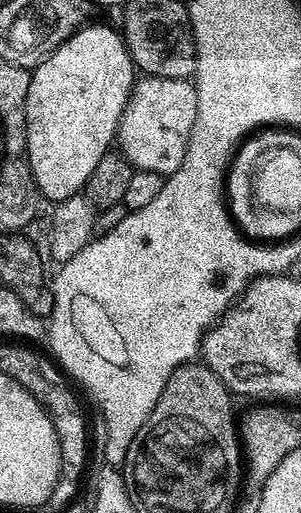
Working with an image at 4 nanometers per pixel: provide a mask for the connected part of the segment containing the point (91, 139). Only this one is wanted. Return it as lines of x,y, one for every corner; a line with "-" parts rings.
91,24
81,25
65,42
57,49
54,49
45,60
38,63
37,67
31,72
31,87
27,87
27,151
25,153
29,156
29,166
31,167
31,175
35,175
35,184
39,187
41,194
51,203
78,196
84,190
87,179
91,179
91,171
95,171
95,167
99,164
99,159
103,159
103,155
110,152
117,136
117,123
121,120
123,111
129,102
129,97
133,94
135,66
128,48
125,46
125,39
116,28
113,30
109,25

